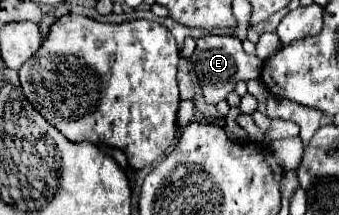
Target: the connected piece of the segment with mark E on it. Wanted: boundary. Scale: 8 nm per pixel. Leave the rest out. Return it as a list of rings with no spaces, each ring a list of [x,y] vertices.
[[[204,35],[196,41],[196,49],[190,57],[194,71],[198,75],[198,81],[202,85],[202,93],[206,103],[218,103],[226,99],[230,91],[234,91],[234,85],[238,81],[248,81],[248,79],[258,79],[260,77],[260,67],[262,61],[258,57],[246,55],[242,49],[242,41],[238,37],[230,35]]]

